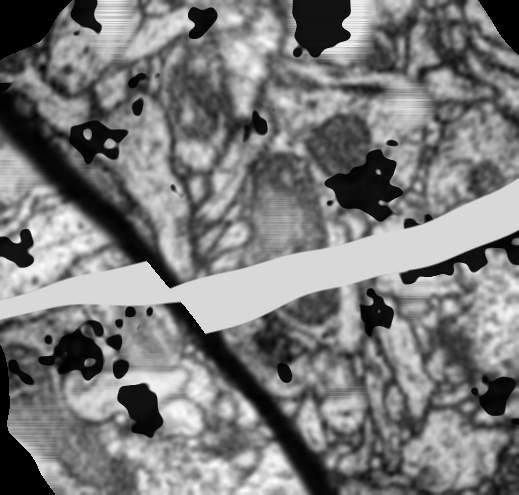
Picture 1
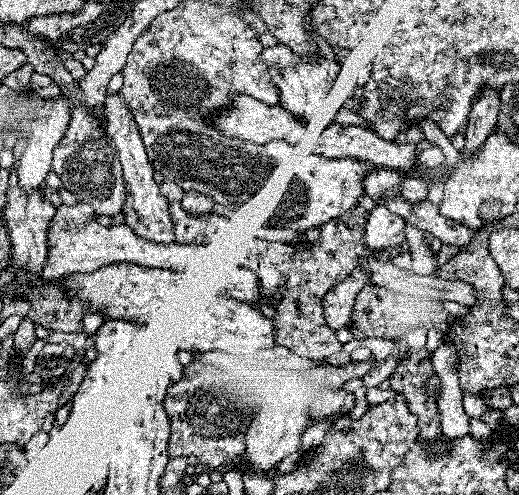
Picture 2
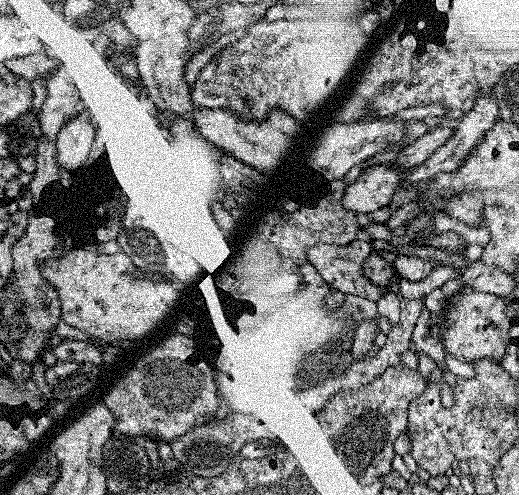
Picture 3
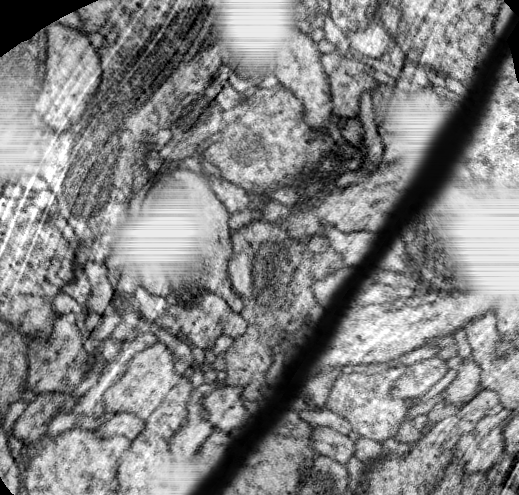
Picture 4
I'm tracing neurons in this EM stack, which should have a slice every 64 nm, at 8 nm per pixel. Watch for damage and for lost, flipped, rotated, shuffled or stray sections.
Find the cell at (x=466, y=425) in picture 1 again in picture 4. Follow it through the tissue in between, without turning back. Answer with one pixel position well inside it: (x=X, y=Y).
(x=149, y=387)

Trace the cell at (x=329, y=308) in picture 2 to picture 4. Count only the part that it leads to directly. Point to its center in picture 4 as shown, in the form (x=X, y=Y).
(x=211, y=316)

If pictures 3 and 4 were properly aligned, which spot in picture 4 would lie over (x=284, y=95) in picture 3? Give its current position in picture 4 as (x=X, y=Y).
(x=372, y=377)

